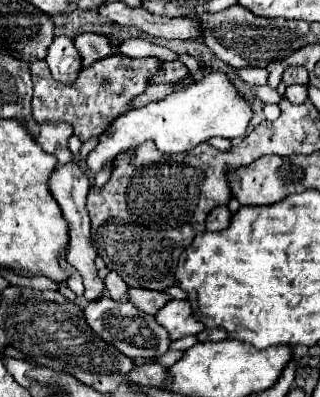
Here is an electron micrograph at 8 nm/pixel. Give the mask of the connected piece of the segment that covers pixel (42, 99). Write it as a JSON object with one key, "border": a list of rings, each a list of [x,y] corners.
{"border":[[[113,53],[107,59],[101,59],[93,63],[91,67],[85,67],[73,87],[63,87],[63,83],[57,83],[45,61],[35,61],[29,65],[35,93],[33,93],[33,119],[37,123],[69,123],[73,125],[75,135],[81,141],[87,141],[91,137],[99,137],[107,131],[109,123],[129,111],[129,103],[135,95],[143,93],[147,89],[149,75],[155,75],[159,69],[159,59],[145,57],[145,59],[131,59],[121,53]]]}

